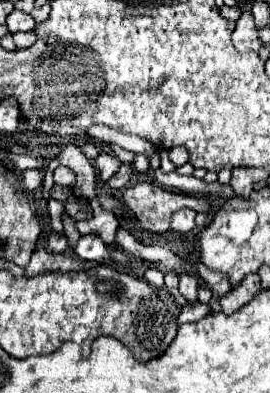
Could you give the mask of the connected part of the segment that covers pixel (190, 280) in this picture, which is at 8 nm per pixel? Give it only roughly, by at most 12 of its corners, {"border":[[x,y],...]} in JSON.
{"border":[[195,273],[179,281],[179,293],[189,303],[197,301],[199,279]]}

